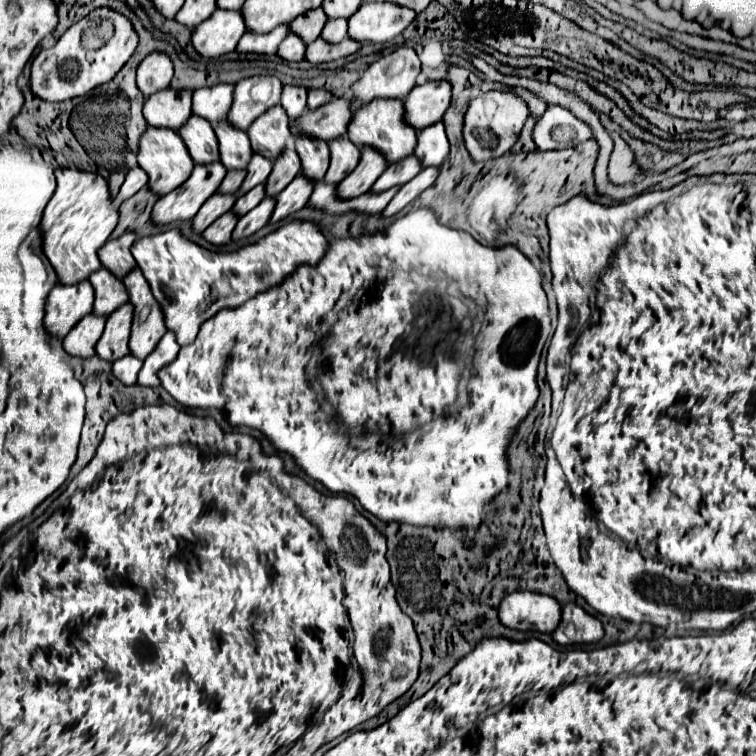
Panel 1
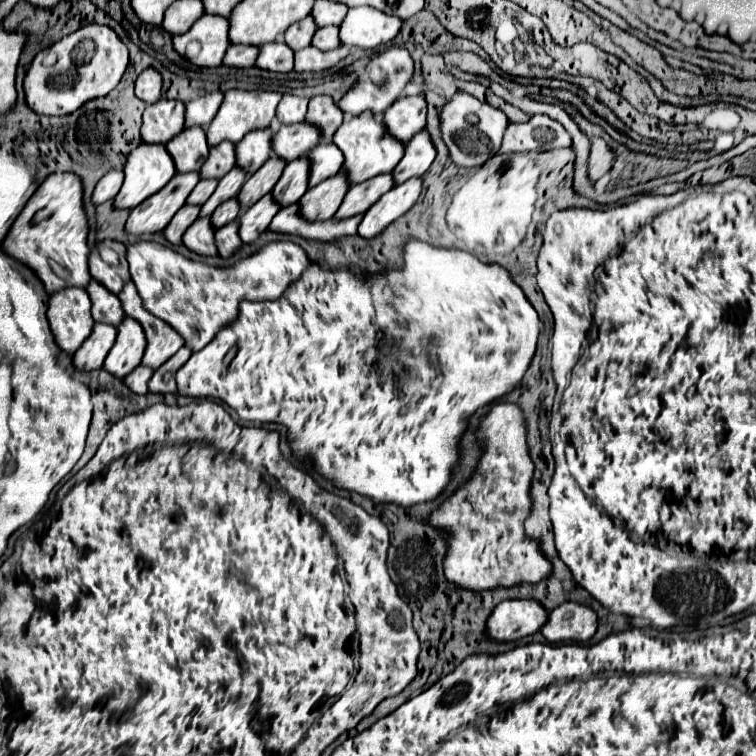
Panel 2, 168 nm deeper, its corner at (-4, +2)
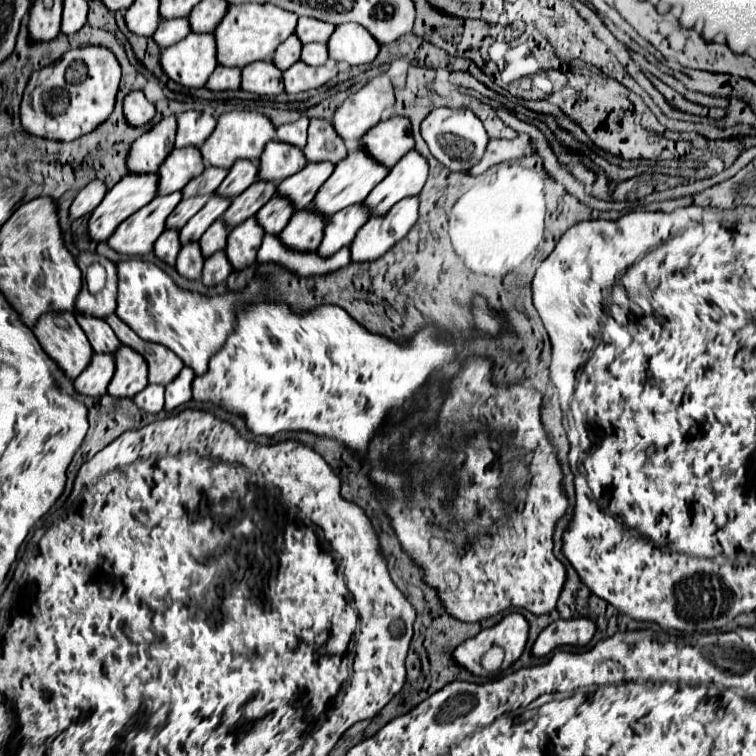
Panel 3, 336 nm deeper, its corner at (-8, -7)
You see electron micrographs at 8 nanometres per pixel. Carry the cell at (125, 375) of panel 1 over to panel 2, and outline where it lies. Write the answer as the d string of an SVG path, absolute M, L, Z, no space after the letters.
M139 366L137 370L133 370L133 372L125 378L125 384L127 384L127 388L131 388L135 394L147 394L147 392L149 392L147 382L149 382L151 374L153 374L151 368Z

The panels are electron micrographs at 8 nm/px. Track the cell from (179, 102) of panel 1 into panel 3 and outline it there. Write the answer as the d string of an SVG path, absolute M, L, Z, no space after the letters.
M175 115L165 117L151 131L141 135L129 151L127 167L131 173L155 173L165 157L173 151L177 131Z

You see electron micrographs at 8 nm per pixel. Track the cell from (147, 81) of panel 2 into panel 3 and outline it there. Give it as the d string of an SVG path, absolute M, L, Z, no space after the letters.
M131 91L125 97L123 111L131 125L145 125L155 117L155 105L145 97L143 91Z

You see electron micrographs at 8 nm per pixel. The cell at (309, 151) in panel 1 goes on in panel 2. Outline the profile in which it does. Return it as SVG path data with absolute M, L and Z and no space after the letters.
M297 158L293 162L287 162L279 182L271 190L271 196L275 202L279 202L281 208L291 206L299 202L299 198L307 192L307 178L309 178L309 160Z

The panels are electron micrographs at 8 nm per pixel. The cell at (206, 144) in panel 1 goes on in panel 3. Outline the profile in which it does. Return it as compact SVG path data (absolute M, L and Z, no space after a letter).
M197 147L173 149L159 167L159 195L181 191L193 177L205 169L201 151Z

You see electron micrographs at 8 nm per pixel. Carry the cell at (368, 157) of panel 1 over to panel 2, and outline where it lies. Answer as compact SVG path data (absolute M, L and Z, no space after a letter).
M343 172L335 174L317 184L315 188L309 188L307 194L303 194L303 198L299 200L299 214L307 222L329 220L331 214L337 212L347 190L349 190L347 176Z

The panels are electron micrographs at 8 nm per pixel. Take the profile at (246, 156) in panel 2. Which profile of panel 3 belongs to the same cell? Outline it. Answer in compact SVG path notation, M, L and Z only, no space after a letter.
M237 159L233 163L233 167L229 169L229 175L225 177L225 181L219 185L217 195L231 195L237 197L241 195L251 183L255 183L259 177L259 167L249 161L249 159Z

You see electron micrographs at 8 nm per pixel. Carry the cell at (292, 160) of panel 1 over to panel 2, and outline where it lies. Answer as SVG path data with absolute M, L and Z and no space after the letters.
M271 156L255 174L251 174L249 180L245 182L245 186L237 194L237 202L241 204L241 208L249 208L259 198L269 194L271 188L275 186L275 182L279 180L283 168L285 168L285 162L277 156Z

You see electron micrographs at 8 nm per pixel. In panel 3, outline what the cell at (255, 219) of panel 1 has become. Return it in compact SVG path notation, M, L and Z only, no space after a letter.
M217 251L205 261L205 269L203 269L201 279L205 285L217 285L217 283L225 281L231 271L233 271L233 267L231 267L225 251Z

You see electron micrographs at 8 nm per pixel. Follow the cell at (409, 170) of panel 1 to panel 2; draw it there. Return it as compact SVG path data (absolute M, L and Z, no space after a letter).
M381 174L379 178L371 178L367 182L361 182L359 186L351 186L333 218L345 220L345 218L363 214L391 188L393 188L393 176L391 174Z

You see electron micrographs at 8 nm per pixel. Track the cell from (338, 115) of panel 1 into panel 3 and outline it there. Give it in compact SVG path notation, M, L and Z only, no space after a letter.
M271 141L259 157L259 179L279 183L301 171L305 165L307 159L299 147L283 141Z

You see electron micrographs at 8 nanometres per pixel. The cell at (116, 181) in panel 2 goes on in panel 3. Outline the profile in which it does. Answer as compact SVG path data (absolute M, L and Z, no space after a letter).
M91 181L75 197L75 201L71 205L71 219L79 219L79 217L83 217L87 213L93 213L93 209L103 201L105 193L107 193L107 187L105 187L103 181Z

